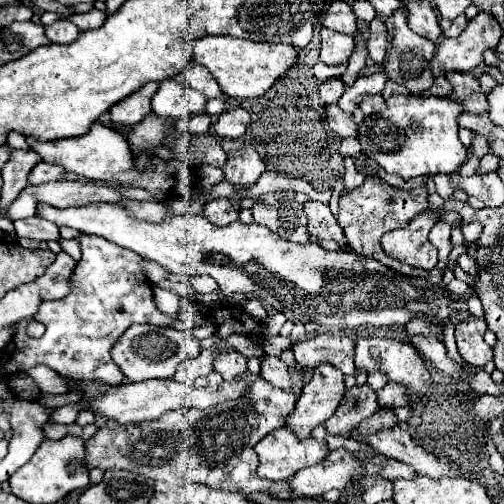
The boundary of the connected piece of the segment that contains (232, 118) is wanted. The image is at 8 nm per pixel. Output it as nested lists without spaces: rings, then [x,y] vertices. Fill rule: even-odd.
[[[232,107],[218,117],[214,131],[224,139],[238,139],[240,135],[244,135],[248,123],[248,111],[244,107]]]

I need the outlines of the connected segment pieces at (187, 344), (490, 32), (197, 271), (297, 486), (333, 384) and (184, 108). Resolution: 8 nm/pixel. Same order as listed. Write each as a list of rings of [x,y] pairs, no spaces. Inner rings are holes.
[[[132,325],[112,347],[112,359],[126,375],[126,381],[138,383],[146,379],[170,379],[174,369],[188,359],[200,355],[200,341],[174,327],[154,327],[154,325]]]
[[[480,11],[468,21],[466,29],[452,39],[442,39],[432,61],[434,77],[446,75],[448,71],[472,71],[484,65],[484,51],[496,49],[500,43],[502,27],[492,19],[490,13]]]
[[[92,203],[86,207],[68,207],[68,209],[56,209],[52,205],[38,205],[38,217],[48,219],[56,223],[58,227],[72,227],[82,233],[92,233],[108,239],[110,243],[116,243],[124,249],[130,249],[138,253],[144,259],[156,261],[162,267],[170,269],[172,273],[180,275],[212,275],[216,283],[220,285],[220,293],[224,297],[236,295],[236,293],[256,293],[258,301],[268,313],[284,313],[288,321],[292,323],[318,323],[328,329],[352,329],[360,325],[372,325],[372,327],[388,327],[388,325],[406,325],[414,315],[428,317],[436,323],[460,323],[462,319],[468,319],[470,311],[464,301],[460,301],[456,295],[452,295],[444,285],[432,285],[424,279],[414,279],[400,275],[380,261],[372,257],[360,257],[354,251],[326,251],[318,243],[290,243],[280,239],[276,233],[268,231],[266,227],[260,227],[256,223],[244,225],[240,221],[216,227],[214,223],[208,223],[206,217],[172,217],[162,223],[148,223],[144,219],[138,219],[130,215],[126,209],[110,205],[110,203]]]
[[[336,449],[318,465],[300,469],[292,475],[288,485],[298,497],[320,497],[330,489],[342,491],[360,477],[364,477],[364,467],[360,461],[346,449]]]
[[[320,363],[310,383],[304,385],[296,409],[288,417],[288,427],[298,439],[310,437],[312,429],[330,419],[340,405],[344,391],[344,375],[340,369]]]
[[[170,77],[168,81],[166,79],[160,81],[160,89],[152,97],[152,111],[156,115],[174,119],[204,113],[206,111],[204,105],[206,97],[200,95],[200,91],[180,87],[180,83],[176,83],[174,77]]]

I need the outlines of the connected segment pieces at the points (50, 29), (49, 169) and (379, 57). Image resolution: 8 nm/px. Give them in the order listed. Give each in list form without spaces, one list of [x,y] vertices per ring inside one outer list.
[[[58,19],[56,23],[46,27],[46,37],[56,45],[64,45],[64,43],[70,45],[78,39],[78,35],[80,35],[80,31],[70,19]]]
[[[40,161],[34,171],[30,173],[28,177],[28,183],[30,185],[44,185],[44,183],[50,183],[50,181],[64,181],[64,167],[60,165],[52,165],[52,163],[46,163],[46,161]]]
[[[374,17],[370,21],[370,37],[368,37],[368,55],[374,59],[374,63],[382,65],[384,63],[384,53],[388,47],[388,37],[386,37],[386,27],[380,17]]]

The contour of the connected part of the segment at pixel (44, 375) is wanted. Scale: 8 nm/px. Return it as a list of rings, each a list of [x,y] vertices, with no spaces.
[[[34,365],[26,371],[40,387],[40,391],[44,393],[52,393],[52,395],[62,395],[62,393],[68,393],[68,385],[66,385],[66,379],[56,375],[50,367],[44,367],[44,365]]]

